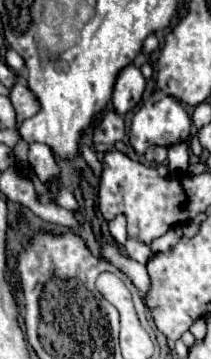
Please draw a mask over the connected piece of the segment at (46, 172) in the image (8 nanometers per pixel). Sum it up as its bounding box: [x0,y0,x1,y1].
[28,143,60,181]

